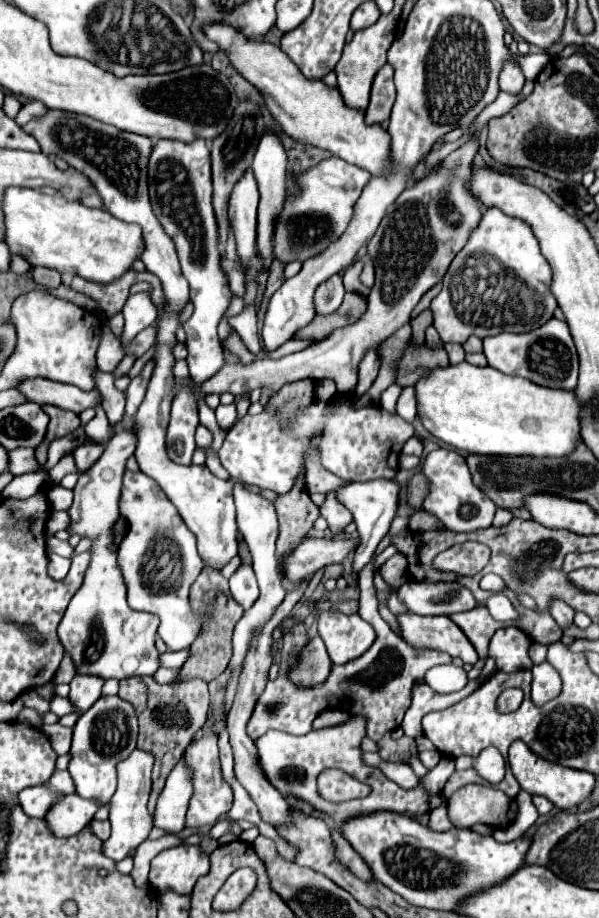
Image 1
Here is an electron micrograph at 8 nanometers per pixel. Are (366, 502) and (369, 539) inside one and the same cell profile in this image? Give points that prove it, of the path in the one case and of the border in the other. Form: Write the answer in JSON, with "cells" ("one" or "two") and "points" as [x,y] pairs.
{"cells":"one","points":[[366,522]]}

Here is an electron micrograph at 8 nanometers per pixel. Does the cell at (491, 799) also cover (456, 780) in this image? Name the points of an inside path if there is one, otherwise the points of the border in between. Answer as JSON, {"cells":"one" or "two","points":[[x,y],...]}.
{"cells":"two","points":[[446,802],[452,797],[452,794],[456,790],[459,790],[462,786],[467,786],[468,784],[473,783],[492,786]]}

